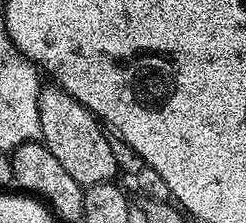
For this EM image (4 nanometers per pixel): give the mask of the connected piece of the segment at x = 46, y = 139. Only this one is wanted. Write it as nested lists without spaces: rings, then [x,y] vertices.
[[[53,83],[42,88],[39,95],[39,123],[40,140],[51,151],[51,155],[59,159],[59,164],[67,170],[71,179],[75,179],[75,183],[88,187],[113,181],[118,176],[115,155],[111,155],[111,143],[102,122],[94,117],[90,109],[78,103],[67,90]]]

